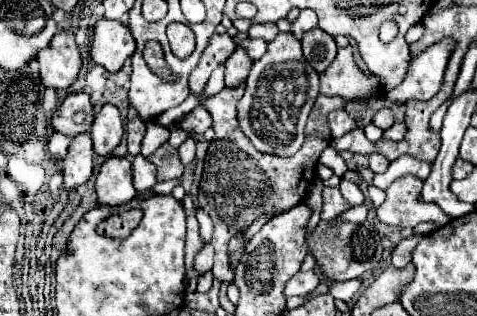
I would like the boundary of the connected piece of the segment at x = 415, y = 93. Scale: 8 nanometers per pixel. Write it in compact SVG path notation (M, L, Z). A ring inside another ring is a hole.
M443 38L439 44L433 44L431 48L425 48L421 54L413 56L403 82L385 94L387 100L405 104L409 100L433 98L439 92L453 50L455 50L455 40Z

